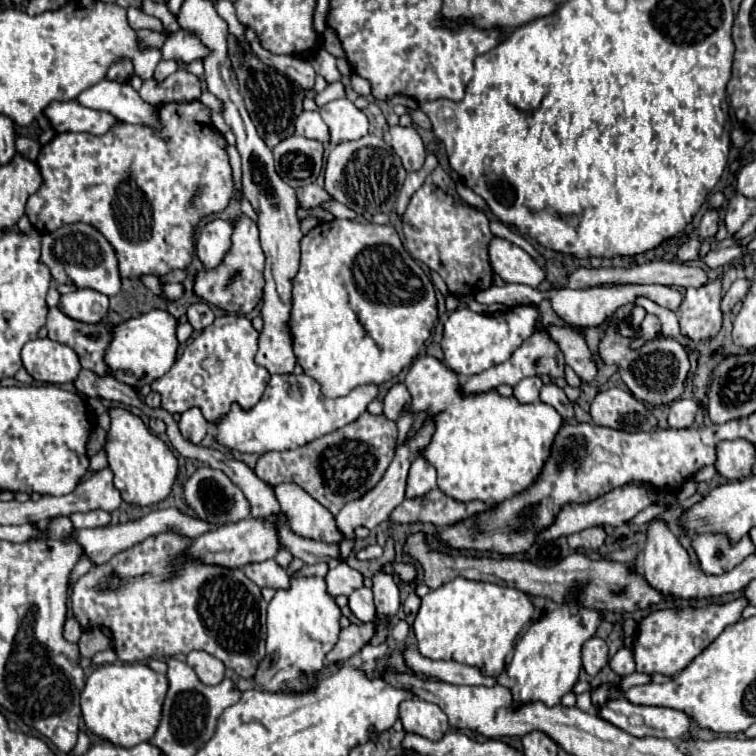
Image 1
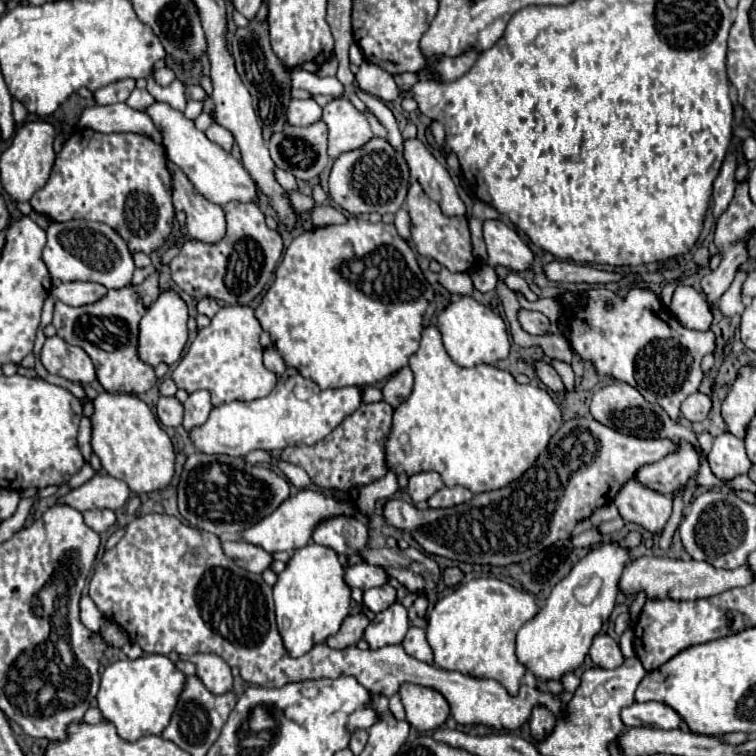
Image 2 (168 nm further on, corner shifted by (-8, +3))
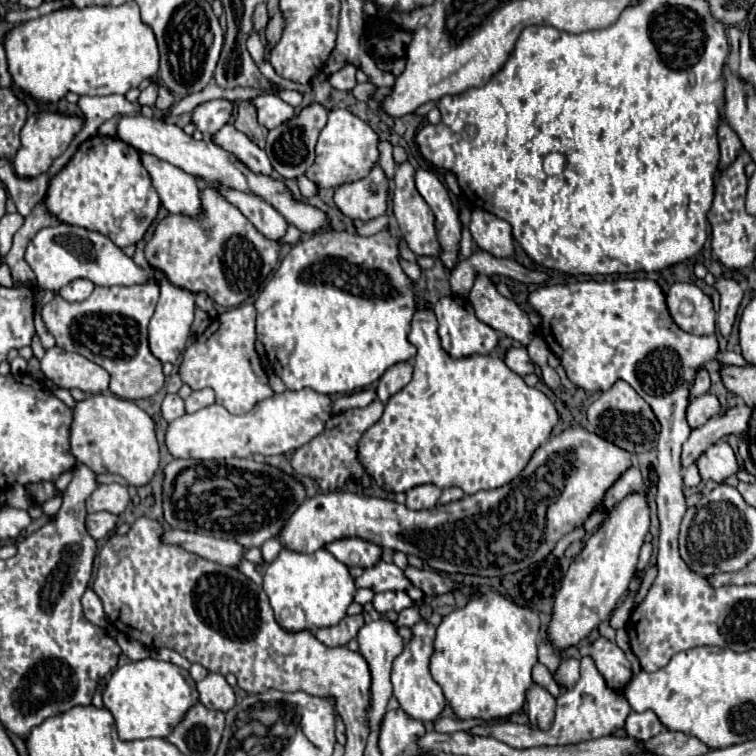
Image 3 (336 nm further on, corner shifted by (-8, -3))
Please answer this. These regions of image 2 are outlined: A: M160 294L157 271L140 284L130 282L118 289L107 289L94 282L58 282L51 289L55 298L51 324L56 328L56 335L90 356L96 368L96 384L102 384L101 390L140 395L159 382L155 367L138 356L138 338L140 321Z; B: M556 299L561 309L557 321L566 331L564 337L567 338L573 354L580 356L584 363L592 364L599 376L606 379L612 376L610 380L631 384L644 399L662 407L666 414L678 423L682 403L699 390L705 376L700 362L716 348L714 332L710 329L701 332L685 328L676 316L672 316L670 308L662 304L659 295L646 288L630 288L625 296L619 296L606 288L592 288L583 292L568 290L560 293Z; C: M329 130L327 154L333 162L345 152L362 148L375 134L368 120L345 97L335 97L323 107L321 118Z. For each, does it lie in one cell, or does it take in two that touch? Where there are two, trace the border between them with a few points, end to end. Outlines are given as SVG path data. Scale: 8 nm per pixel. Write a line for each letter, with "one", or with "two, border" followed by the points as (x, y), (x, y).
A: two, border (107, 289), (98, 299), (84, 305), (70, 305), (60, 299), (55, 299)
B: one
C: one

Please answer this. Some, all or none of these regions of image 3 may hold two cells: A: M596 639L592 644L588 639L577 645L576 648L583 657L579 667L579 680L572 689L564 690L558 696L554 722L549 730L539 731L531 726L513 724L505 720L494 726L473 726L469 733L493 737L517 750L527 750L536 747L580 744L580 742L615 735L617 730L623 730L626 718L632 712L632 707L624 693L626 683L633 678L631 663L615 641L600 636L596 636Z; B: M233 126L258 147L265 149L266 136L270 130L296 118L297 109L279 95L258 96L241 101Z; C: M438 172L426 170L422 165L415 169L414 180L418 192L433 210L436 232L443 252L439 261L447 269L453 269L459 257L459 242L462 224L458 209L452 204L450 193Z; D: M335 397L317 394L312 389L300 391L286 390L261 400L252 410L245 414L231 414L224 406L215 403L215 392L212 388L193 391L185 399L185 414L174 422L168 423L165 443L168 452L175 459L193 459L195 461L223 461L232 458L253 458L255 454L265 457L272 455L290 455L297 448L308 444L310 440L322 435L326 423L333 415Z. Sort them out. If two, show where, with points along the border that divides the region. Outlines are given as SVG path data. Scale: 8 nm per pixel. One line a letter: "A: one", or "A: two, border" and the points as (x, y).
A: two, border (583, 657), (588, 656), (593, 661), (597, 671), (611, 687), (624, 687)
B: two, border (253, 99), (257, 120), (269, 130)
C: one
D: two, border (215, 403), (206, 405), (193, 413), (185, 413)

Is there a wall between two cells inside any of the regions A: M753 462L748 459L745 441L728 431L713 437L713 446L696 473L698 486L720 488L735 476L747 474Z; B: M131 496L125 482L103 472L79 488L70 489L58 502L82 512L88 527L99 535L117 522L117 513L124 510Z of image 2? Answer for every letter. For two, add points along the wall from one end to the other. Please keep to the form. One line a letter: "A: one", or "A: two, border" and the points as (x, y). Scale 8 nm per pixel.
A: two, border (707, 457), (709, 469), (718, 478), (727, 481)
B: two, border (117, 512), (106, 508), (92, 508), (83, 513)

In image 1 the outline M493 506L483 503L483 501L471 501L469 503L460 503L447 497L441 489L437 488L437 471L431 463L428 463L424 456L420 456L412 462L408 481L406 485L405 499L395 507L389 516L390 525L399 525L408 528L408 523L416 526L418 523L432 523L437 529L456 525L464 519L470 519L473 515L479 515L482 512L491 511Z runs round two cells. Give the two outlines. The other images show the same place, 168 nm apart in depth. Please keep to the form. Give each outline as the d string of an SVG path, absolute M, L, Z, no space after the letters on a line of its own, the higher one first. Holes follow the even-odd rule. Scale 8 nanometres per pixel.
M420 456L410 466L405 498L421 497L436 488L437 471L424 456Z
M432 489L426 495L415 498L405 498L392 511L388 523L408 528L408 523L416 526L418 523L432 523L437 529L456 525L473 515L491 511L493 506L483 501L460 503L447 497L441 489Z

